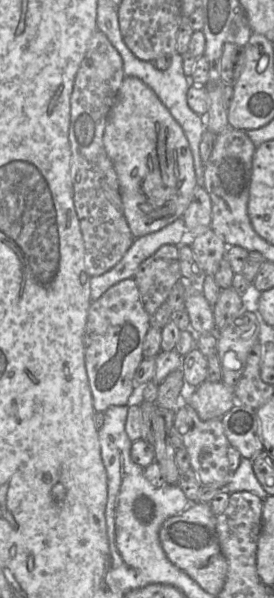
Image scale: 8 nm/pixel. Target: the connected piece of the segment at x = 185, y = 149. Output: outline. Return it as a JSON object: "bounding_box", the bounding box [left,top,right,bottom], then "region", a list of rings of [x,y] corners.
{"bounding_box":[103,78,198,238],"region":[[[124,78],[109,113],[103,141],[116,172],[124,215],[134,238],[182,218],[198,185],[189,143],[168,109],[139,78]]]}

